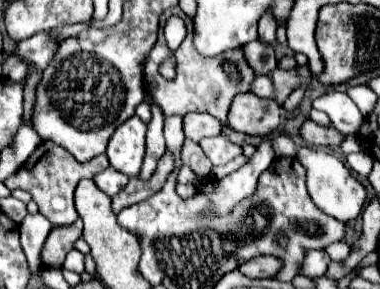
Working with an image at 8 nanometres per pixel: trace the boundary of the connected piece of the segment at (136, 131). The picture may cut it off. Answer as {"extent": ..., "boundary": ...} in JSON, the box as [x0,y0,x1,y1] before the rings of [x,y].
{"extent":[107,115,147,177],"boundary":[[[137,115],[129,117],[115,129],[107,147],[107,157],[117,171],[129,177],[139,173],[145,155],[145,131],[147,125]]]}

